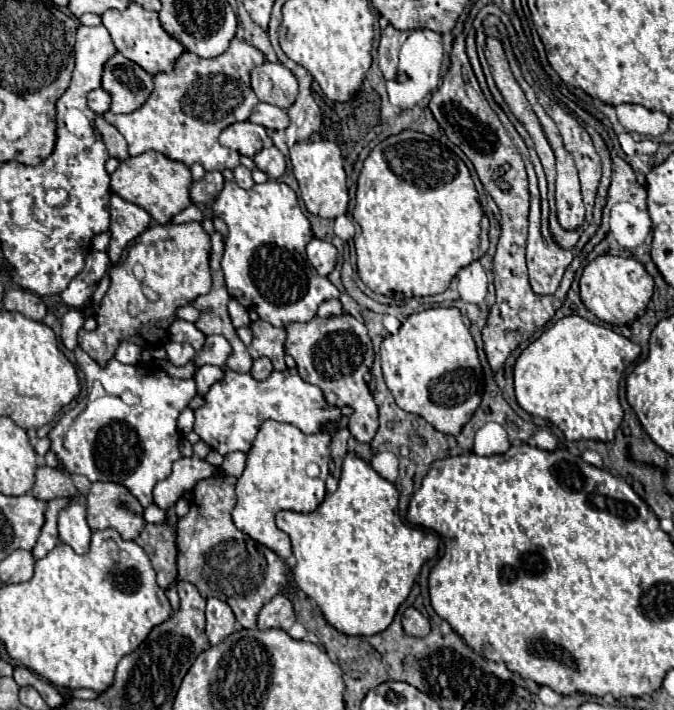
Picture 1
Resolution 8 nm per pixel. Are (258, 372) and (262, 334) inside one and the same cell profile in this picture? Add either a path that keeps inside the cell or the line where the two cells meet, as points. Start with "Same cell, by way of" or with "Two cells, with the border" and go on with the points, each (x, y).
Two cells, with the border (254, 360), (260, 359), (261, 357), (268, 357), (271, 360), (274, 370)

